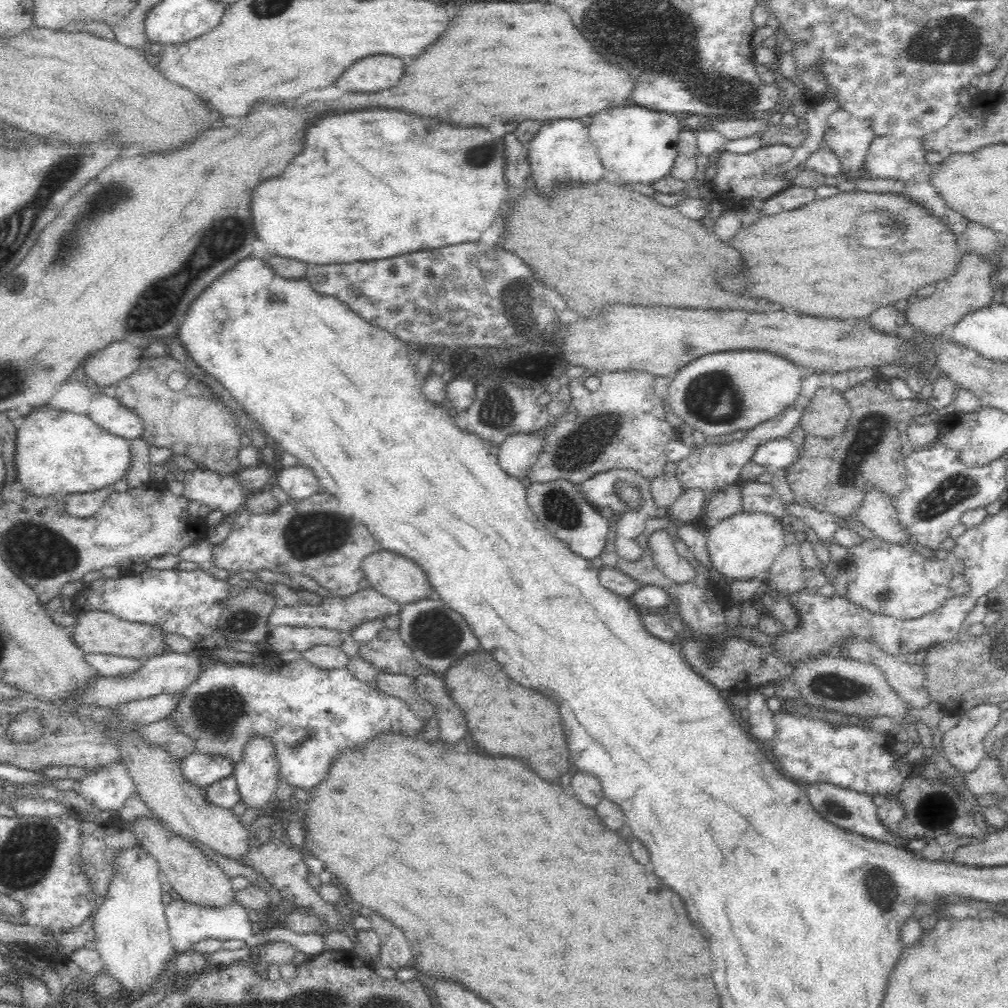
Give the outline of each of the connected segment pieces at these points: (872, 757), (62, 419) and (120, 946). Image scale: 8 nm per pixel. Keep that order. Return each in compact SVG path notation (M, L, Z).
M782 710L774 714L774 720L776 736L772 752L778 768L794 782L804 782L810 786L834 784L838 788L848 788L852 792L862 792L874 798L882 794L896 794L902 782L916 772L916 764L908 762L904 754L894 750L898 744L896 738L882 736L882 732L864 730L860 726L828 724L828 720L820 722L820 718L806 718Z
M46 406L30 410L30 416L22 420L16 446L18 482L36 496L66 496L110 488L126 480L128 470L132 468L130 440L102 430L88 416L64 414Z
M142 844L116 848L110 866L114 876L110 880L106 896L94 910L94 948L106 964L104 970L116 982L120 982L124 990L150 994L154 992L154 982L174 954L166 920L166 906L162 904L164 874L158 860Z

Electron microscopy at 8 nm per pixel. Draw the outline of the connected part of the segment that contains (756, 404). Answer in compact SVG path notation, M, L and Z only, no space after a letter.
M738 350L738 352L714 352L698 356L678 372L674 372L666 394L666 408L674 414L676 424L688 424L692 430L700 430L706 438L718 438L736 434L738 430L750 432L766 420L774 420L778 414L786 412L800 396L802 390L802 370L778 354L760 350Z

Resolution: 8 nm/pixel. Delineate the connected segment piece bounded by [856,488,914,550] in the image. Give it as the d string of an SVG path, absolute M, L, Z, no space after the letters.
M866 488L866 494L862 494L862 502L856 512L856 518L860 520L862 526L870 528L876 534L876 538L894 546L902 544L914 550L914 544L910 544L904 530L900 530L892 496L884 494L882 490Z

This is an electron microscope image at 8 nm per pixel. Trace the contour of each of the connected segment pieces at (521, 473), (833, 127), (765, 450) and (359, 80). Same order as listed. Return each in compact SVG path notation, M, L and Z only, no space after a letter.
M542 432L534 434L512 434L498 448L498 464L500 468L518 480L524 480L532 466L536 464L544 446Z
M838 108L828 116L824 128L824 142L832 148L840 160L838 180L856 180L856 178L872 178L866 170L866 156L870 152L870 144L878 134L870 126L870 122L850 114L846 108Z
M784 438L784 440L772 440L766 442L752 458L752 462L756 462L762 468L770 468L770 470L782 470L782 468L790 468L794 464L794 458L798 458L798 448L792 444L792 440Z
M366 56L354 62L338 80L340 90L378 92L396 86L404 72L404 64L396 56Z

